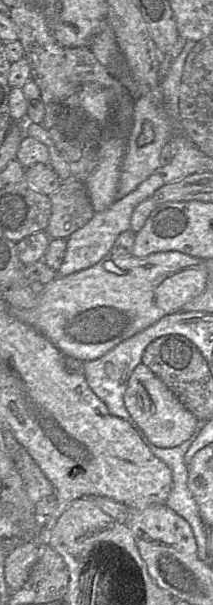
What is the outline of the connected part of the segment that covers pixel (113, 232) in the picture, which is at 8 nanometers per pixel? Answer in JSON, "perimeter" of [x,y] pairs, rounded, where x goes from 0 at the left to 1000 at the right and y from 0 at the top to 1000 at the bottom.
{"perimeter":[[[728,286],[671,299],[629,316],[563,331],[545,331],[516,344],[488,350],[446,352],[394,375],[315,393],[310,420],[286,441],[268,446],[268,456],[300,458],[413,445],[507,423],[549,392],[610,380],[610,362],[634,342],[714,326],[723,317],[765,306],[775,301],[742,286]]]}

